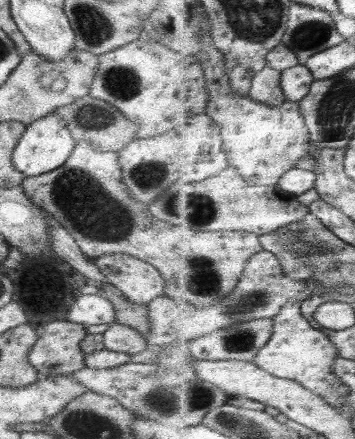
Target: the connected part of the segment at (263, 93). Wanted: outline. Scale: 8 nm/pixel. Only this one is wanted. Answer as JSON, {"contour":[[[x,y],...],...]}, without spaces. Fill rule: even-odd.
{"contour":[[[267,65],[267,68],[255,77],[250,96],[274,106],[286,103],[288,100],[283,88],[283,72]]]}

